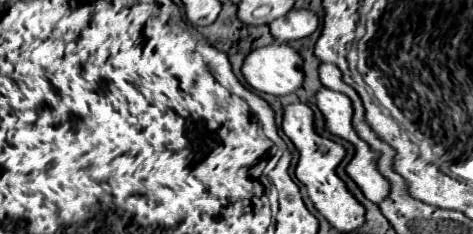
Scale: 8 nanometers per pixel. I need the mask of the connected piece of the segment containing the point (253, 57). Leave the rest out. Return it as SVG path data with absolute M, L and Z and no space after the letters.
M286 43L250 51L244 59L242 75L252 89L276 97L298 91L304 79L300 55Z

